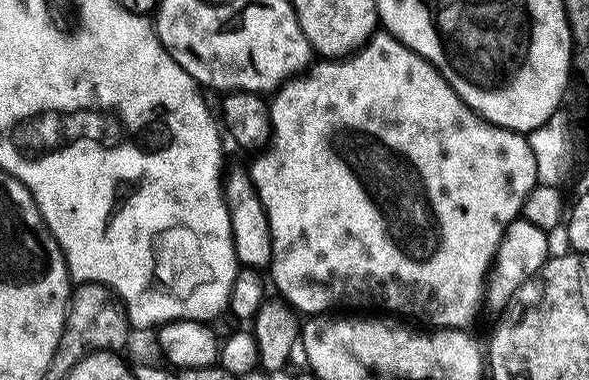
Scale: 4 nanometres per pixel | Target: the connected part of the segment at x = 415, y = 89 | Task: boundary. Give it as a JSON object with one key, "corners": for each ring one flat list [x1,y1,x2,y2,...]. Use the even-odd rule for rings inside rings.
{"corners":[[386,31,372,33,366,44,350,55,323,59,318,63,320,65,312,64,302,75,283,81,274,90,275,98,269,101,270,140,259,151,263,153,257,154,255,162,249,165,251,182,255,184,269,219,273,243,269,274,279,288,278,296,299,315,378,311,383,315,396,313,399,319,412,317,415,321,424,321,427,327,470,330,470,325,479,317,483,292,486,289,488,292,489,274,499,256,499,245,512,221,522,214,529,191,537,184,537,163,533,159,530,140,516,130,502,129,500,125,490,125,484,121,460,99,457,91,453,91,451,84,425,58]]}

